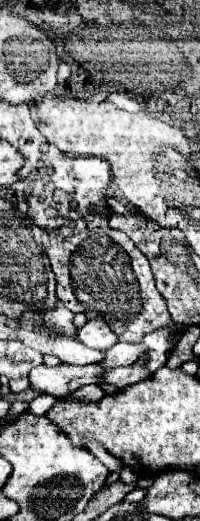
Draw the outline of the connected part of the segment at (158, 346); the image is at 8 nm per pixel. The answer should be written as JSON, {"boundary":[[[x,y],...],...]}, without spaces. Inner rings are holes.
{"boundary":[[[158,329],[152,331],[142,339],[142,343],[148,347],[148,359],[146,359],[146,369],[156,371],[158,367],[166,365],[166,351],[170,349],[170,332],[168,329]]]}

